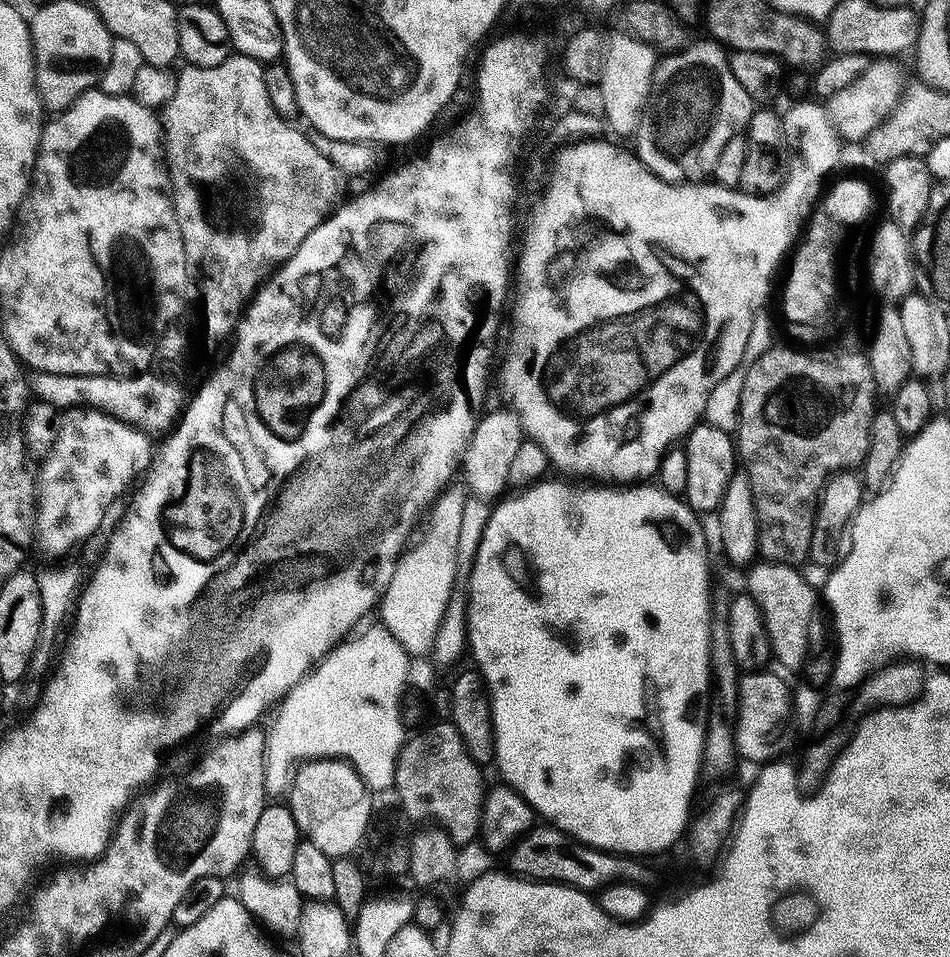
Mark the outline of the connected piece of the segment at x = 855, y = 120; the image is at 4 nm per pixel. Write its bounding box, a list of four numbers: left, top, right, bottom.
[826,58,905,142]

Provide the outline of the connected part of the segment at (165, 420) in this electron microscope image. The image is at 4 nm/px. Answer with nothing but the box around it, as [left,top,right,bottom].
[30,372,190,438]

